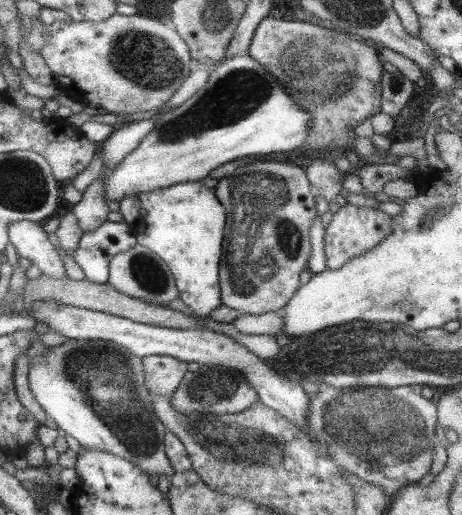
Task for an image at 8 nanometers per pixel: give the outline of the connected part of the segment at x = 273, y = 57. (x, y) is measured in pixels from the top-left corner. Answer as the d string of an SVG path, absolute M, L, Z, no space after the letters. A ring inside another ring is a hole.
M266 16L256 26L246 54L284 85L285 92L296 99L294 103L308 113L310 122L304 145L316 153L332 144L345 153L354 143L352 129L380 112L384 65L376 58L376 48L347 33L328 31L304 21L284 21ZM302 99L306 99L308 105L302 105Z

